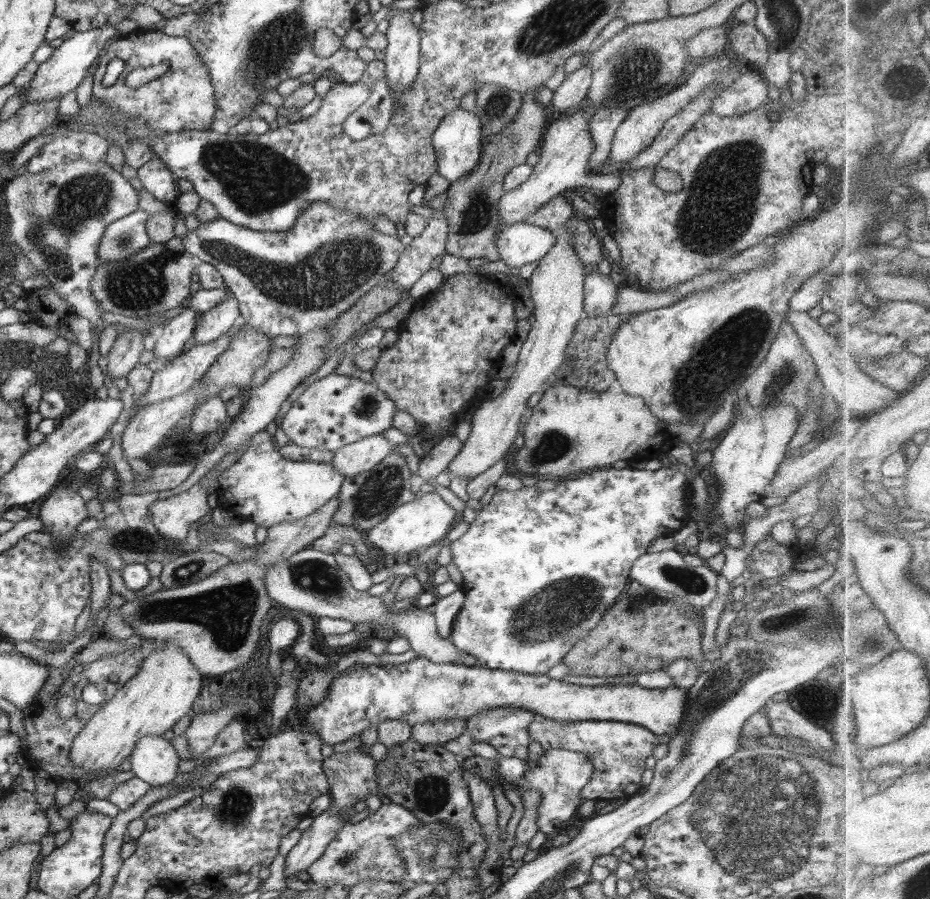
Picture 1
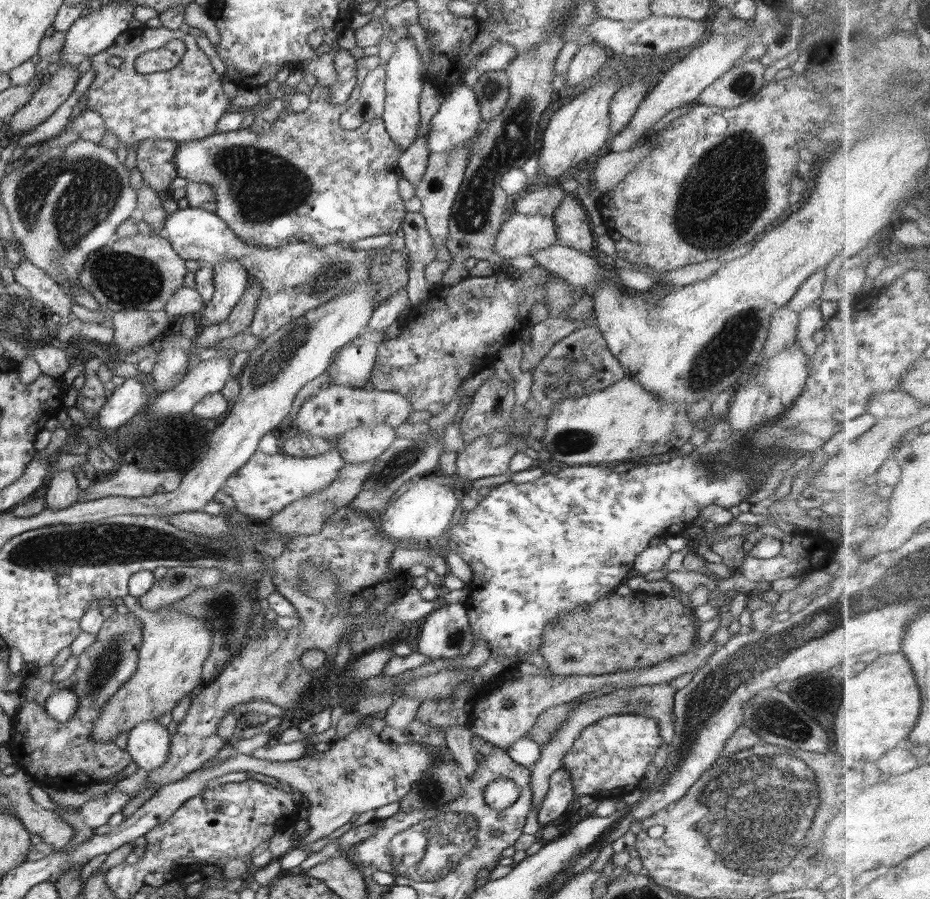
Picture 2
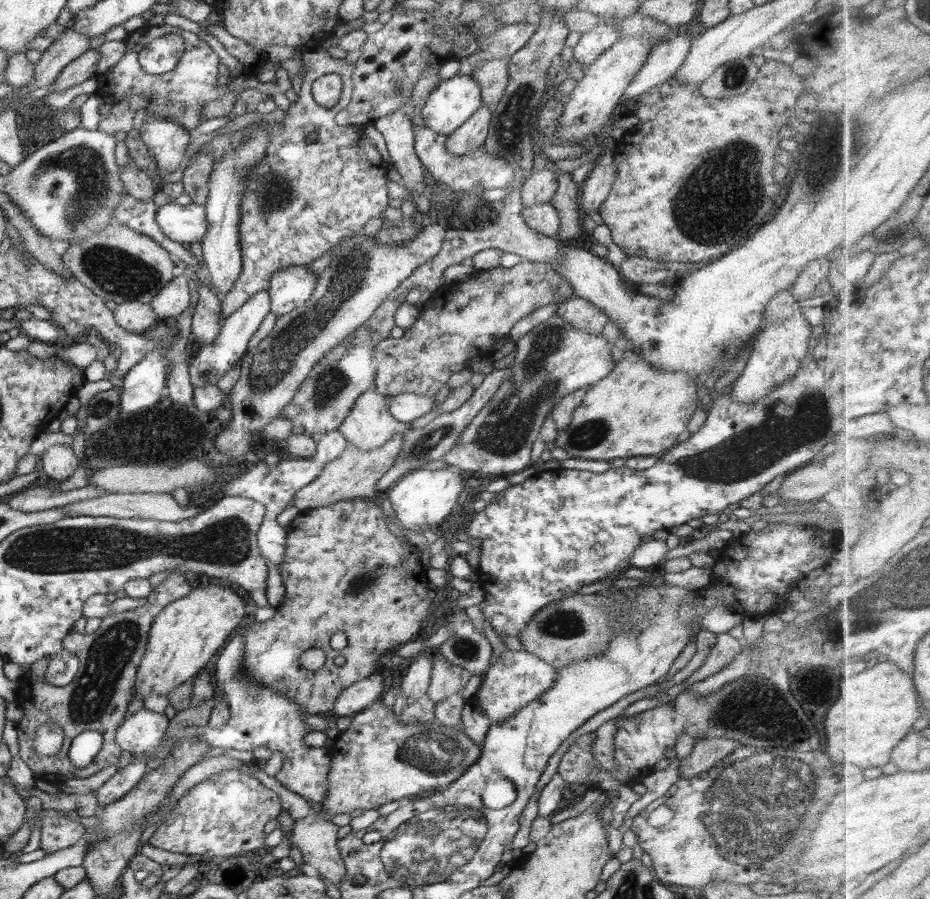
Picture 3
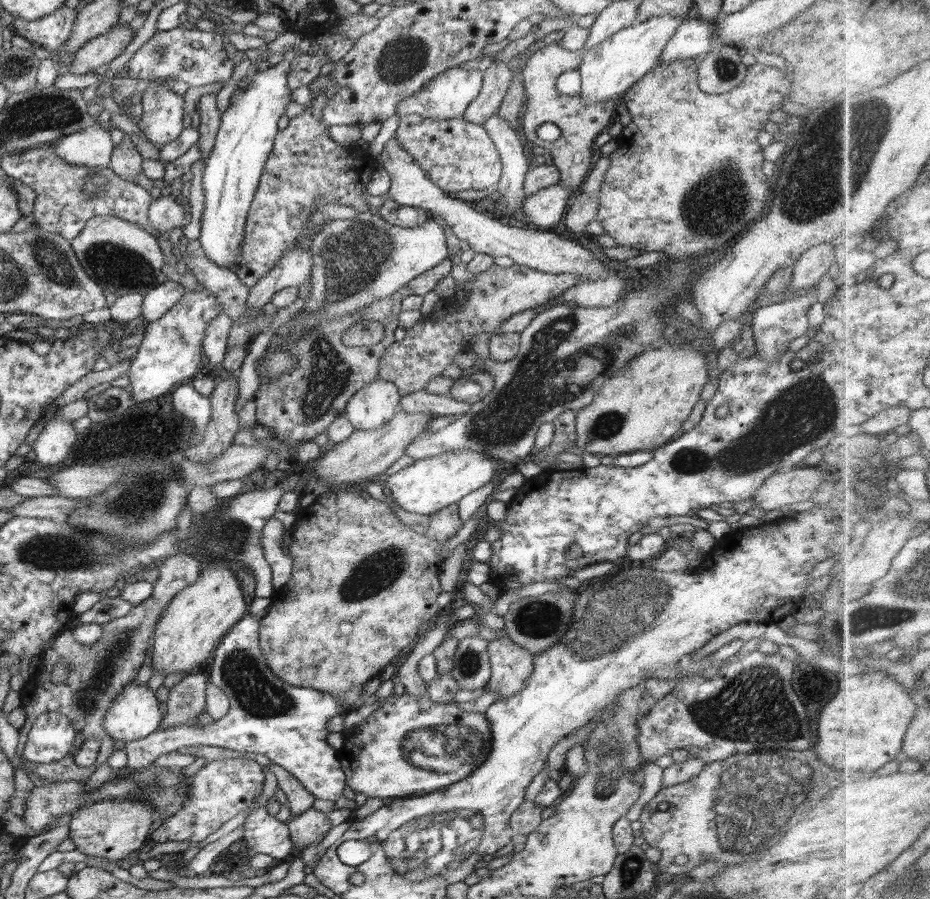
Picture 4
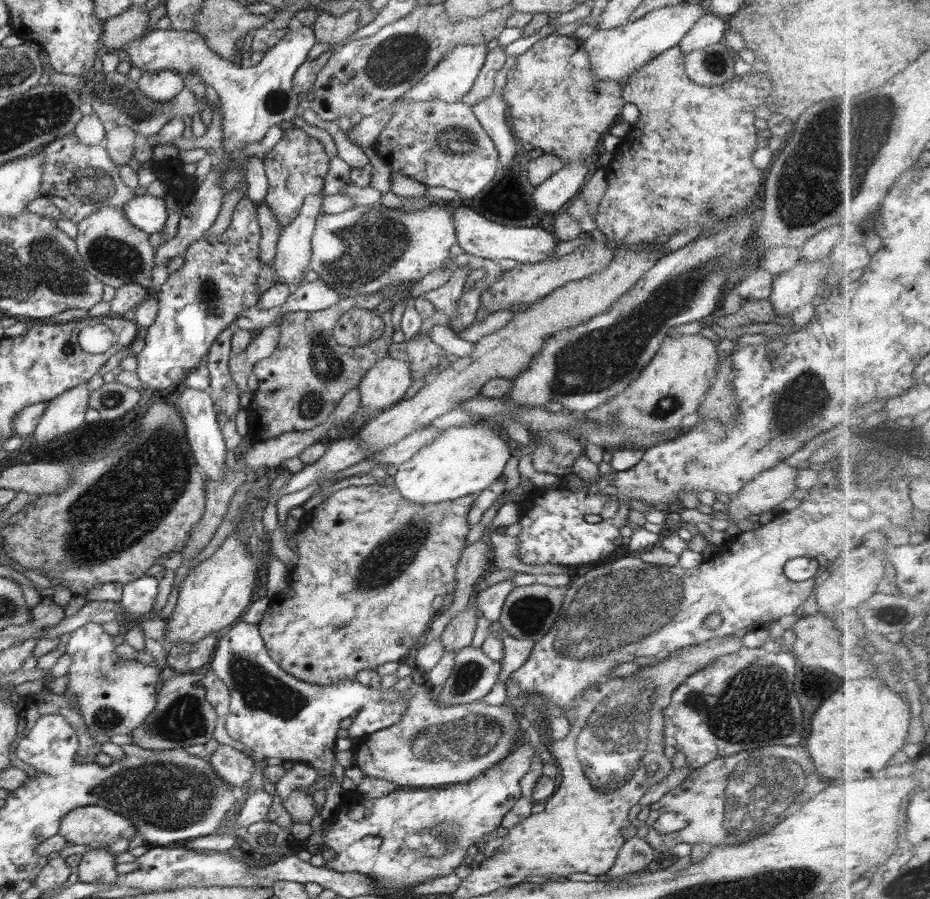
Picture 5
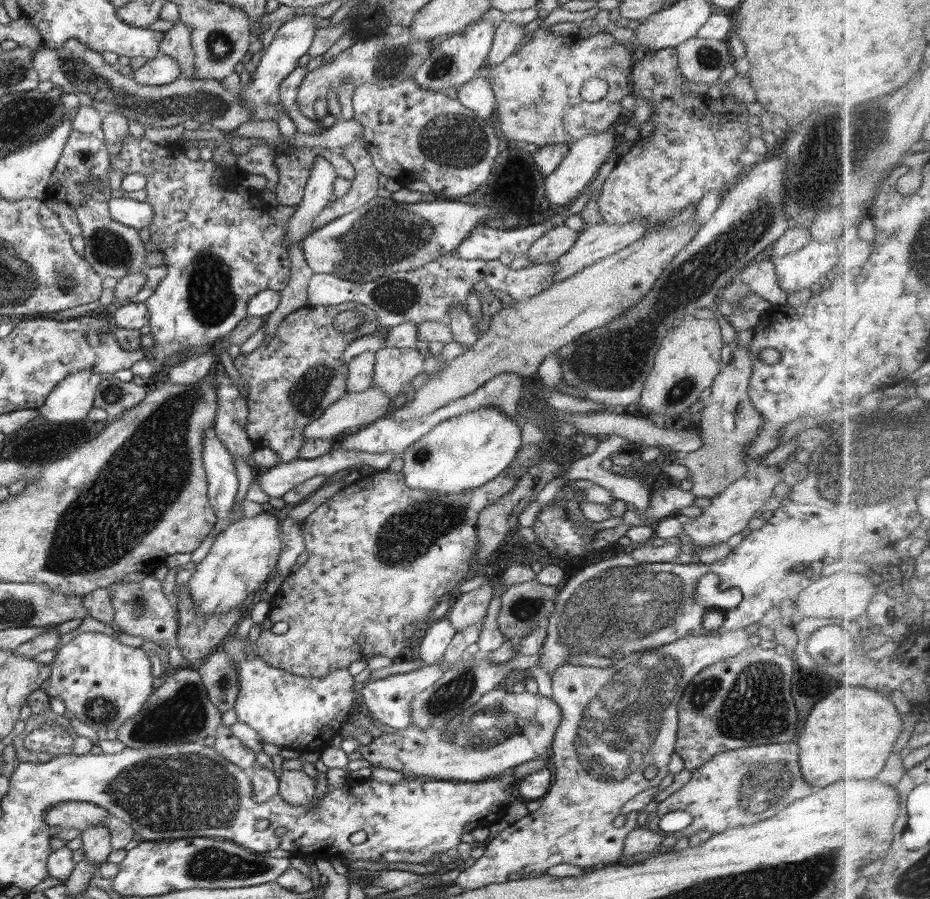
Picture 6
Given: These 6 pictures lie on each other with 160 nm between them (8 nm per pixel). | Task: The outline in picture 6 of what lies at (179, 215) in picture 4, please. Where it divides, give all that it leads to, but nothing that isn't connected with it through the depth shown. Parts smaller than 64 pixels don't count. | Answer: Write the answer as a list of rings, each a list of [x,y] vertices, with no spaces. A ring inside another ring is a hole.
[[[111,198],[107,201],[111,217],[133,229],[149,228],[154,218],[154,208],[149,202],[132,198]]]

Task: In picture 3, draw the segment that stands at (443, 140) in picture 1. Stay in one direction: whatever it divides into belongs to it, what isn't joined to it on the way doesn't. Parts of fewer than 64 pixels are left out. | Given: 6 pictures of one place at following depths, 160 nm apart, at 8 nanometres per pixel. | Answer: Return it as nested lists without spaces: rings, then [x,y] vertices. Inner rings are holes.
[[[457,74],[454,78],[450,78],[450,80],[443,79],[440,81],[436,90],[428,96],[428,101],[426,101],[422,108],[422,118],[425,125],[434,132],[437,132],[438,134],[452,134],[454,129],[460,128],[467,120],[470,120],[472,115],[481,106],[483,106],[481,89],[478,83],[476,83],[474,76]]]

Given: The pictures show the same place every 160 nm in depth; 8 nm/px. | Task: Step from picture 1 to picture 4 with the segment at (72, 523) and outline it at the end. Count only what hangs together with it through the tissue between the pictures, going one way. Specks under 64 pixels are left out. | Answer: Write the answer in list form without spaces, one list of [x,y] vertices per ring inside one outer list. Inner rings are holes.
[[[54,417],[47,421],[44,429],[37,436],[33,444],[32,456],[46,466],[68,463],[72,458],[71,451],[76,435],[72,421]]]

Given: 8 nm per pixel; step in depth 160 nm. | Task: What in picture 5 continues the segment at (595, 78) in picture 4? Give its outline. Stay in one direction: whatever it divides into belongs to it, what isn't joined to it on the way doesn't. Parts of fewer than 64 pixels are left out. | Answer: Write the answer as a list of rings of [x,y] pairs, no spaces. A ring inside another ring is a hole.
[[[701,1],[696,4],[681,3],[648,12],[644,17],[619,28],[595,31],[584,42],[584,51],[590,59],[590,71],[596,73],[598,81],[624,84],[632,73],[642,69],[654,57],[679,45],[707,12],[706,5]]]

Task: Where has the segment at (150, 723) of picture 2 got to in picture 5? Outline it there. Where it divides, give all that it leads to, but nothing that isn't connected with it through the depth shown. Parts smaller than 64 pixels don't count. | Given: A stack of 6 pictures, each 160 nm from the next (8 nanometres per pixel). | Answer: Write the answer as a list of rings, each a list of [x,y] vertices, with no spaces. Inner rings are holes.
[[[94,622],[72,632],[66,644],[66,653],[73,658],[67,673],[70,676],[67,690],[74,693],[89,731],[110,737],[128,735],[150,717],[157,703],[156,684],[161,672],[156,665],[145,665],[136,659],[123,659],[126,661],[118,665],[119,658],[113,653],[115,647],[114,638]]]

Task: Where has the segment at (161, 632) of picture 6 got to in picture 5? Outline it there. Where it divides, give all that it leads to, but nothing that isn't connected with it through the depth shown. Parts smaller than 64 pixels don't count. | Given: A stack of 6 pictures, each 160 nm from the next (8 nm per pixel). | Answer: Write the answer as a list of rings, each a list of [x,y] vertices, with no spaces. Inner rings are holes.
[[[144,576],[122,586],[120,602],[125,612],[134,614],[136,618],[133,621],[144,621],[145,618],[153,616],[158,582],[153,576]]]

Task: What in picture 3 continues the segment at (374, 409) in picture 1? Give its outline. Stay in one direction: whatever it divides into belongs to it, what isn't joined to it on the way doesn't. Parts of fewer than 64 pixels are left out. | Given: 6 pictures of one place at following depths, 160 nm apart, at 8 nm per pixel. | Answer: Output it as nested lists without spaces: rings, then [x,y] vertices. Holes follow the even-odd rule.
[[[404,393],[387,397],[390,414],[400,422],[411,423],[413,420],[434,410],[434,398],[421,394]]]

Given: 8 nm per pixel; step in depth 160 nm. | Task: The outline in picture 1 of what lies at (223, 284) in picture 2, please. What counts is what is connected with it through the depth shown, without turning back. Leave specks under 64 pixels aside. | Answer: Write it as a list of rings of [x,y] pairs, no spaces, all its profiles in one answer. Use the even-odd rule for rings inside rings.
[[[226,288],[226,290],[228,290],[228,297],[224,301],[198,315],[197,325],[193,332],[197,344],[214,342],[223,334],[246,325],[245,319],[240,314],[238,301],[234,299],[230,289]]]

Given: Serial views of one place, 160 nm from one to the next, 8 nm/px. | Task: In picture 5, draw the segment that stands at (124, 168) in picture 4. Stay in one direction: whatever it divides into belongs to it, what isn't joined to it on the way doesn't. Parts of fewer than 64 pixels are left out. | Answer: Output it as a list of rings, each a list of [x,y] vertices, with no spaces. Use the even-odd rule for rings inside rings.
[[[128,126],[109,127],[105,136],[104,146],[112,163],[118,166],[128,165],[130,159],[134,157],[134,142],[137,132]]]

